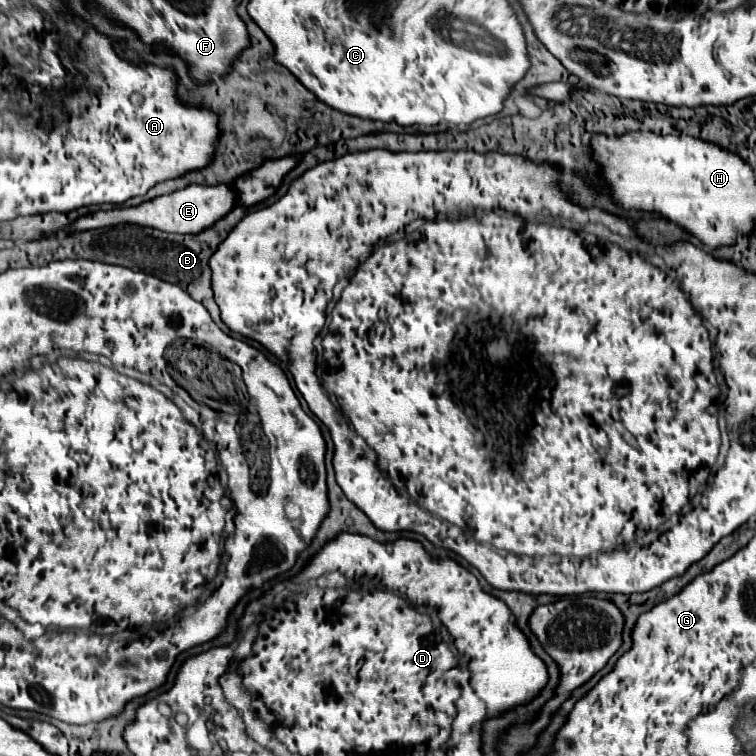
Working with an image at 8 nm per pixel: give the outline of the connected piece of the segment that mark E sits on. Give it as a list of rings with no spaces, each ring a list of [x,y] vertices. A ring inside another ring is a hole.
[[[192,184],[184,190],[172,192],[168,196],[154,198],[150,202],[144,202],[134,208],[120,208],[120,210],[106,210],[106,212],[92,212],[86,216],[80,216],[70,224],[66,232],[82,232],[82,230],[92,230],[92,228],[104,228],[120,222],[130,222],[130,224],[146,224],[150,228],[158,228],[162,232],[176,232],[176,234],[196,234],[206,230],[210,224],[214,224],[218,218],[226,216],[234,208],[234,196],[230,196],[230,186],[220,184],[218,188],[210,186],[200,186]]]

